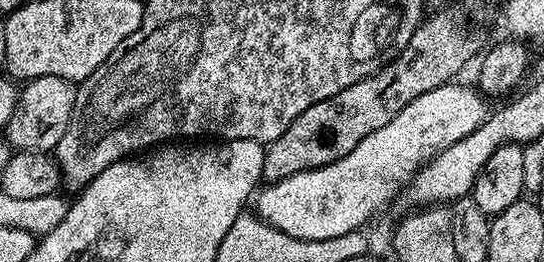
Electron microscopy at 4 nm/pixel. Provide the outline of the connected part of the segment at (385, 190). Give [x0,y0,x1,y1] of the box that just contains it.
[256,83,490,240]

